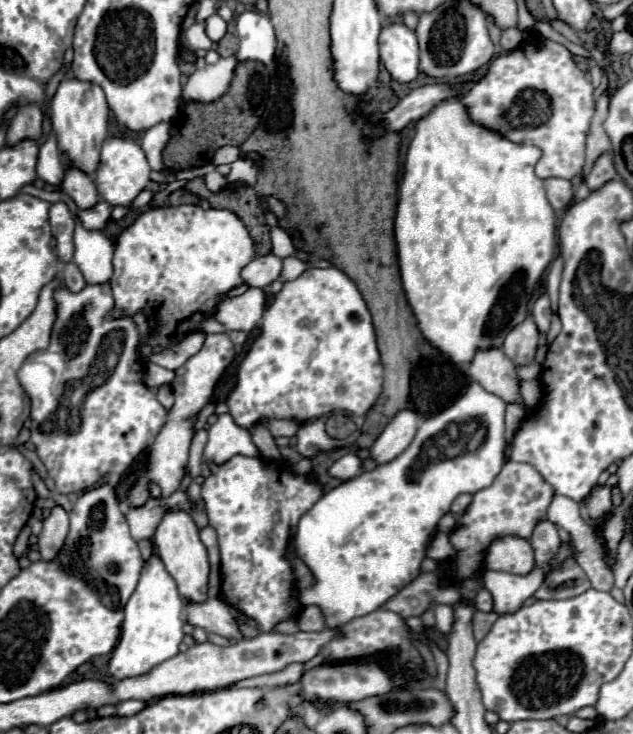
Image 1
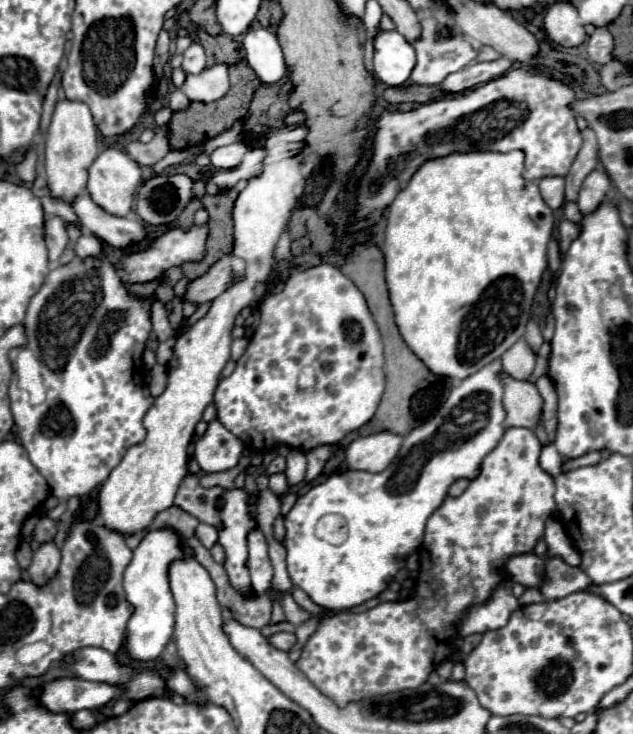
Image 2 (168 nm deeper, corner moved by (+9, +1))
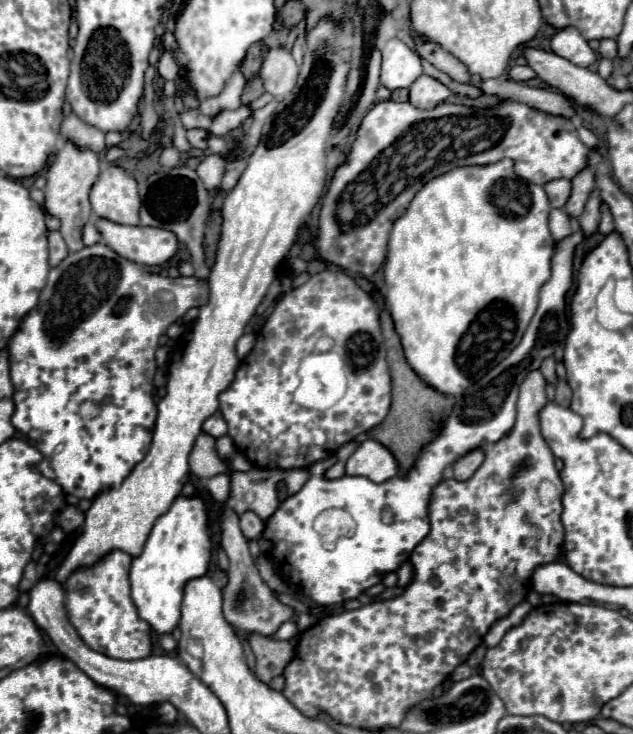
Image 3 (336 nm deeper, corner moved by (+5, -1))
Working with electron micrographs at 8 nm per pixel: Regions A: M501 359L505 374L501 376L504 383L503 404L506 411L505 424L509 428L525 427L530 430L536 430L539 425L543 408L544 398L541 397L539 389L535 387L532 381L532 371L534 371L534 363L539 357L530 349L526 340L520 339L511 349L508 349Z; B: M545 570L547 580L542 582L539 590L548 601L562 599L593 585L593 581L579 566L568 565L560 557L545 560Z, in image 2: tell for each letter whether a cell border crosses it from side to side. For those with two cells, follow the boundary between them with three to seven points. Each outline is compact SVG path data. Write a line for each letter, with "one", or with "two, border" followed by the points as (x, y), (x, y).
A: two, border (505, 374), (507, 373), (513, 378), (520, 380), (531, 379)
B: one

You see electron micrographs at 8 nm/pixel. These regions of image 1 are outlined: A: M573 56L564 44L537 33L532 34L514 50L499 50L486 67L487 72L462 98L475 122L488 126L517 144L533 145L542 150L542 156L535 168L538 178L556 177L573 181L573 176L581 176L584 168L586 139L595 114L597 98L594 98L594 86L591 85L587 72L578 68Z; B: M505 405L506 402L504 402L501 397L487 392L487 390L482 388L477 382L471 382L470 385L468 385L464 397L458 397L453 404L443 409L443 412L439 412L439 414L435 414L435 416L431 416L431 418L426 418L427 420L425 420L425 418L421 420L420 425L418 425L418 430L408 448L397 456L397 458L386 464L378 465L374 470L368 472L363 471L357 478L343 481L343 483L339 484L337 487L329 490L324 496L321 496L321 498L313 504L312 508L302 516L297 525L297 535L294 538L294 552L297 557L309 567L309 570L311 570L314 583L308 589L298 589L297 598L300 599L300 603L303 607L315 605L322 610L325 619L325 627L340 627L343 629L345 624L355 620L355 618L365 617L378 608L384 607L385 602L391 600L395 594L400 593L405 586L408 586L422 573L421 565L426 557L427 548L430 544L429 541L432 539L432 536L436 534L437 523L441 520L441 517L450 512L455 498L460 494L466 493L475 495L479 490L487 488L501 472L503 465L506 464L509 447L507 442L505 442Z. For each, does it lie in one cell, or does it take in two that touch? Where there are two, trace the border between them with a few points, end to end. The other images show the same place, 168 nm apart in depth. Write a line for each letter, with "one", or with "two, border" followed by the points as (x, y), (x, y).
A: one
B: one

